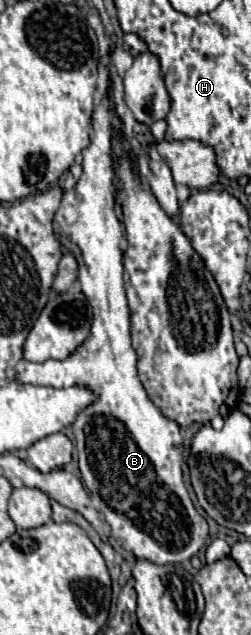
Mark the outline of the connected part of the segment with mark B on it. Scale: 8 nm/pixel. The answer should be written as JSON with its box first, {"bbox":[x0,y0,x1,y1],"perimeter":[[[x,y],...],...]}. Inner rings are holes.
{"bbox":[17,93,209,565],"perimeter":[[[111,93],[103,97],[103,103],[93,113],[93,139],[83,155],[83,175],[71,191],[63,193],[61,207],[55,213],[53,229],[59,243],[73,251],[79,261],[79,283],[93,307],[93,325],[91,331],[67,359],[57,361],[49,359],[45,363],[33,363],[21,359],[17,363],[17,379],[21,383],[33,385],[49,385],[49,387],[87,387],[97,397],[87,409],[83,409],[73,421],[71,429],[75,435],[75,445],[79,451],[79,469],[85,487],[91,493],[93,507],[103,515],[103,519],[111,527],[111,537],[135,557],[149,559],[157,565],[165,563],[181,563],[197,555],[197,551],[205,545],[209,535],[209,525],[205,517],[195,509],[189,491],[183,481],[183,437],[179,433],[179,425],[161,415],[161,411],[147,397],[139,377],[137,377],[137,359],[131,347],[131,317],[129,305],[125,297],[125,281],[123,281],[123,251],[119,247],[123,239],[123,227],[115,215],[115,185],[113,185],[113,169],[111,169],[111,137],[113,129],[121,127],[121,119],[115,113]]]}

